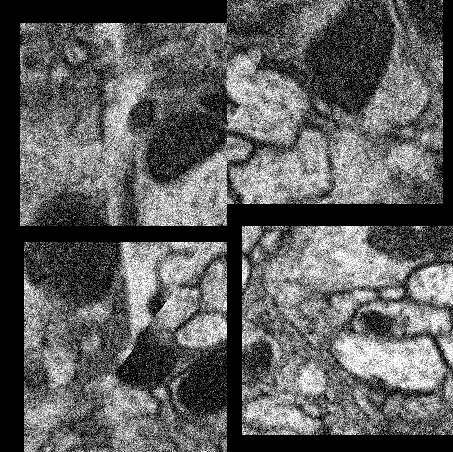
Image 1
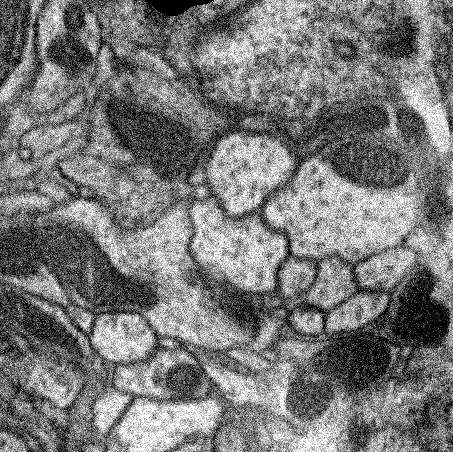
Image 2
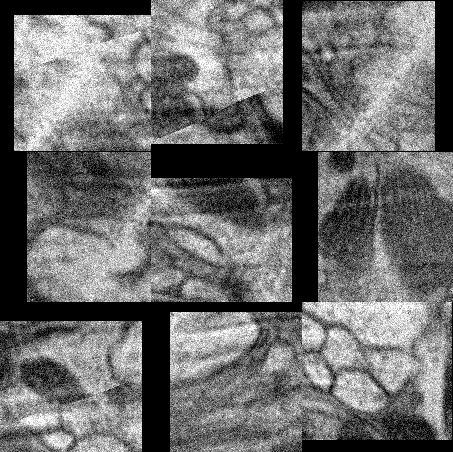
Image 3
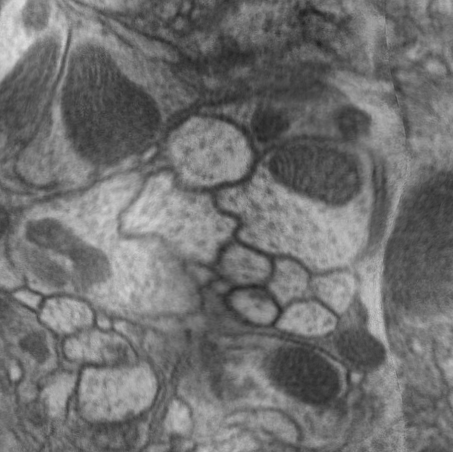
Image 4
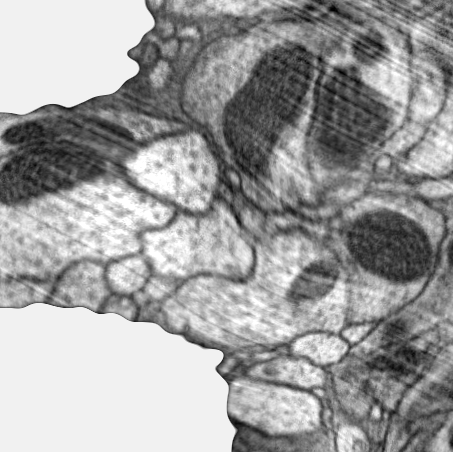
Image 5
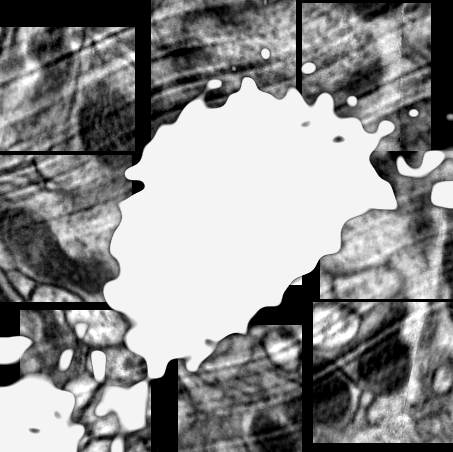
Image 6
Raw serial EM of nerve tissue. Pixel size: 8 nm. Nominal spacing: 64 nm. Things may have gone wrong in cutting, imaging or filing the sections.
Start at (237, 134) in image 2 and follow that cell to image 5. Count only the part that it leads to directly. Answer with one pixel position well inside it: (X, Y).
(189, 171)

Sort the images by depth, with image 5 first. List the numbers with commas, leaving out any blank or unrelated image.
5, 3, 4, 1, 6, 2

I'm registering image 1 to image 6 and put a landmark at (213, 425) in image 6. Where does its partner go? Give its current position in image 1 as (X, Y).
(314, 358)

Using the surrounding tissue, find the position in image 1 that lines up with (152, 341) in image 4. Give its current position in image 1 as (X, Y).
(316, 307)

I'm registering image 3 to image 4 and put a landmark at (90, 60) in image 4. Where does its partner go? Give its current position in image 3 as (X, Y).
(401, 187)

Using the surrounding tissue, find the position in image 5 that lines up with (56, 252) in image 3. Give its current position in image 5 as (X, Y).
(199, 161)

